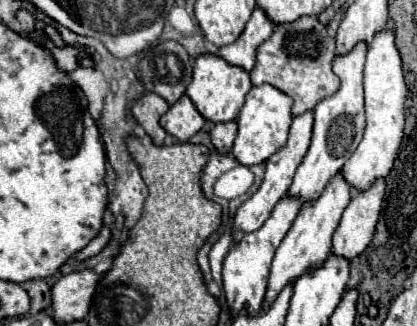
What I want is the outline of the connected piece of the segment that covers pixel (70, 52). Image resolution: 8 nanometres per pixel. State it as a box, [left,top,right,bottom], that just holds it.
[43,33,82,71]

